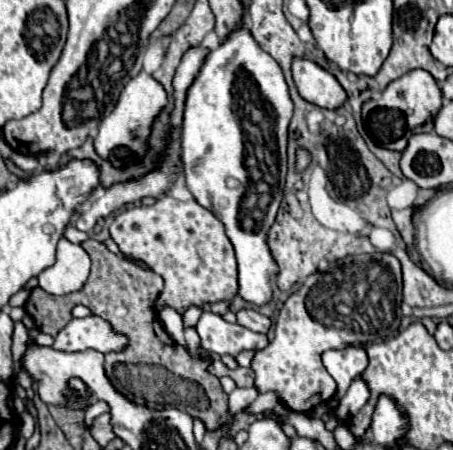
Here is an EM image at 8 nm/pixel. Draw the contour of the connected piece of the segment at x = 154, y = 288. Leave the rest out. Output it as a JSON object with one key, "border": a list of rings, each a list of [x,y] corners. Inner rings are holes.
{"border":[[[85,240],[81,246],[87,250],[93,262],[89,280],[81,290],[65,296],[53,296],[41,288],[33,288],[31,298],[25,304],[25,312],[35,320],[37,328],[41,332],[57,336],[59,330],[69,324],[71,308],[75,304],[89,306],[95,316],[117,322],[117,328],[129,336],[129,348],[125,352],[105,354],[107,376],[119,392],[125,392],[125,396],[129,396],[133,402],[149,404],[151,408],[185,408],[185,412],[205,420],[207,430],[219,428],[223,422],[227,422],[227,394],[223,392],[219,378],[207,372],[207,362],[191,360],[185,348],[175,344],[157,320],[155,300],[163,290],[161,276],[109,252],[97,240]],[[205,396],[209,400],[209,406]]]}

